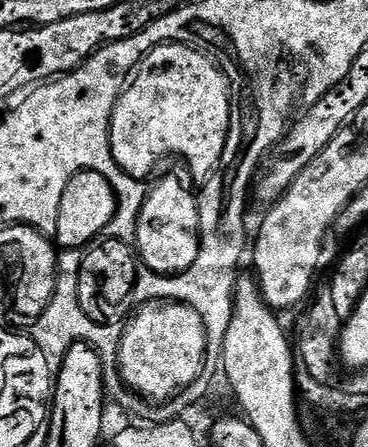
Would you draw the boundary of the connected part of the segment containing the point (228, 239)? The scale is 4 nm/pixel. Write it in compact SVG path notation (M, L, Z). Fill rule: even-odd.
M218 175L207 178L201 186L198 197L200 217L200 250L193 266L173 276L147 274L137 280L129 302L136 307L147 304L177 301L188 305L198 313L206 331L207 347L204 352L204 365L193 384L190 384L165 404L149 404L149 422L164 424L170 421L187 420L192 409L210 399L218 399L229 394L229 376L226 375L222 351L226 343L226 327L230 325L232 314L232 292L236 289L236 278L241 272L240 260L245 260L244 225L240 222L240 213L230 205L226 193L227 184Z

